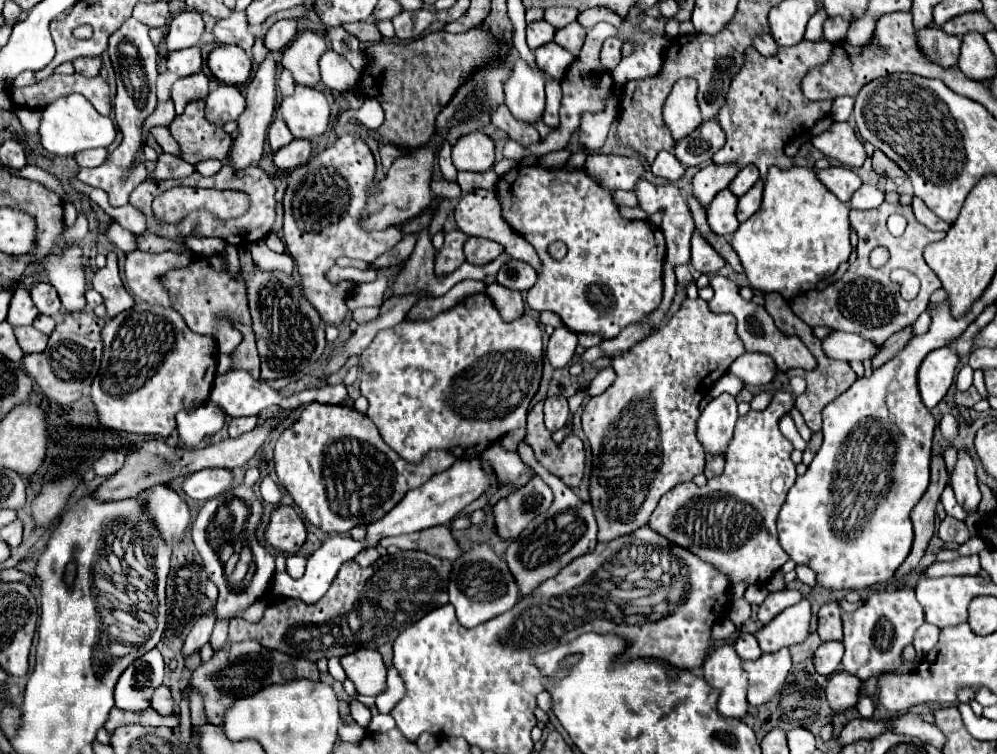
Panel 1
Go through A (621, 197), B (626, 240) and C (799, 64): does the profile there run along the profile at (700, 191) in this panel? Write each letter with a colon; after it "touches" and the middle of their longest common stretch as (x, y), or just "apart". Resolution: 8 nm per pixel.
A: apart
B: apart
C: touches (726, 164)

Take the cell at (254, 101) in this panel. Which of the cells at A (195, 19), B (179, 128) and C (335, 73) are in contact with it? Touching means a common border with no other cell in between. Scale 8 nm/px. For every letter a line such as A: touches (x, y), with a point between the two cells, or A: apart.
A: apart
B: touches (230, 150)
C: apart

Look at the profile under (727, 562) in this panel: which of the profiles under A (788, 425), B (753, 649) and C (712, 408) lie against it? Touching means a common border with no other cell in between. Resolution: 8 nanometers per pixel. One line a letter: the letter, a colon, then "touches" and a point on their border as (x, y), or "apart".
A: touches (782, 433)
B: apart
C: touches (732, 435)

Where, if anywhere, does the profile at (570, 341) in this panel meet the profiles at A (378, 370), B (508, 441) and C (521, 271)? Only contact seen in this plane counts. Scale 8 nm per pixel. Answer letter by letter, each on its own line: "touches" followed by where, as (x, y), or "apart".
A: touches (544, 352)
B: apart
C: apart

